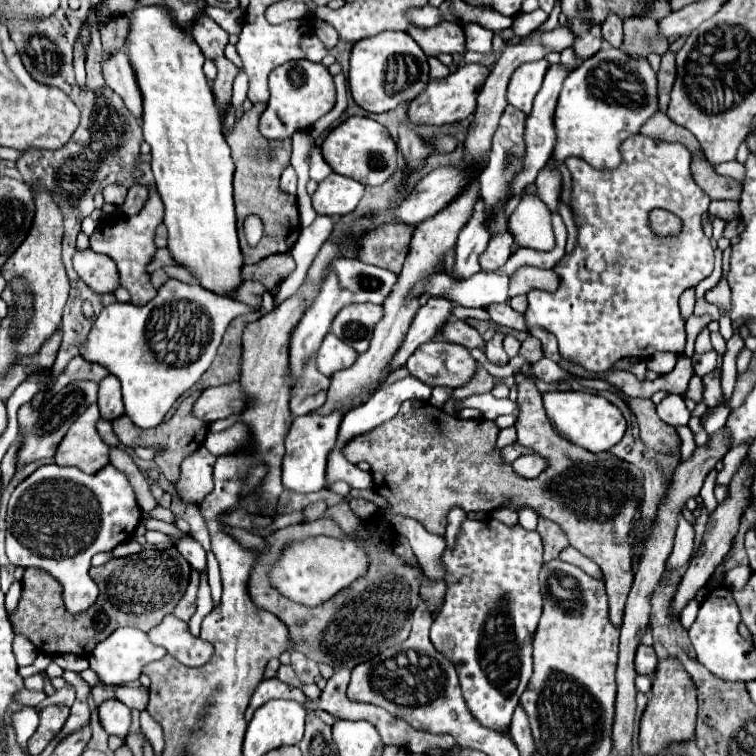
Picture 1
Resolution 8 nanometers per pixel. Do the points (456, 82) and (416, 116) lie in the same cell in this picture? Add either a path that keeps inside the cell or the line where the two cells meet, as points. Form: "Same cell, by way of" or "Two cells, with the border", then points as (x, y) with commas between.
Same cell, by way of (436, 110), (432, 114)

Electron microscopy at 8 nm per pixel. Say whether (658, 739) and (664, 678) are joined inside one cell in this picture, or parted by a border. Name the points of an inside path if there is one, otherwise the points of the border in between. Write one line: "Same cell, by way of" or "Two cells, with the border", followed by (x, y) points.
Same cell, by way of (664, 710)

